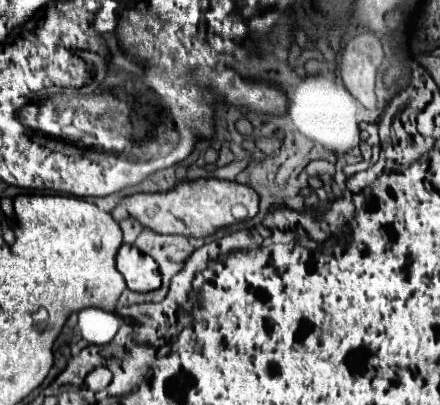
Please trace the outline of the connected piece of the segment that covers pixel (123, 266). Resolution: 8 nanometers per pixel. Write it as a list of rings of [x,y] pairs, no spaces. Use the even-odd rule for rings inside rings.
[[[122,245],[116,257],[116,267],[124,275],[128,289],[148,293],[160,287],[160,271],[152,257],[140,253],[134,245]]]

